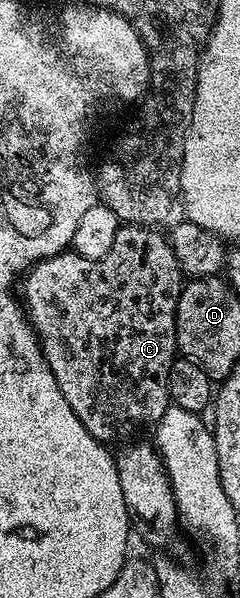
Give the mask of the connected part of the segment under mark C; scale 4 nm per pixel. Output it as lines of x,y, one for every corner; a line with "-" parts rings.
137,224
119,227
116,242
112,242
112,250
108,250
108,254
104,258
93,260
92,258
84,258
73,250
67,250
59,252
57,256
49,256
47,260
39,260
33,268
25,273
20,284
20,296
24,301
24,308
28,313
30,324
34,327
34,333
38,336
38,345
42,348
44,358
56,378
56,386
60,386
60,394
64,394
64,398
68,398
68,406
72,406
76,418
80,418
80,422
84,422
88,434
92,434
97,440
111,442
110,440
127,439
126,441
129,441
131,439
129,436
137,428
142,428
145,424
153,425
157,422
170,404
168,374
170,367
174,365
178,352
176,306
182,293
183,283
182,268
178,264
178,259
169,239
161,231
152,228
140,228

